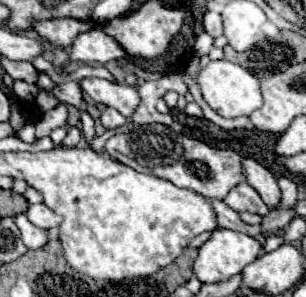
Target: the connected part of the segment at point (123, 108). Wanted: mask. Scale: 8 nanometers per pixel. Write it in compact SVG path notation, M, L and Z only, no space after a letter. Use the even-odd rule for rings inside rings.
M84 78L82 88L94 102L102 102L110 108L116 108L126 118L132 116L134 108L140 102L138 90L128 84L114 84L102 78Z

